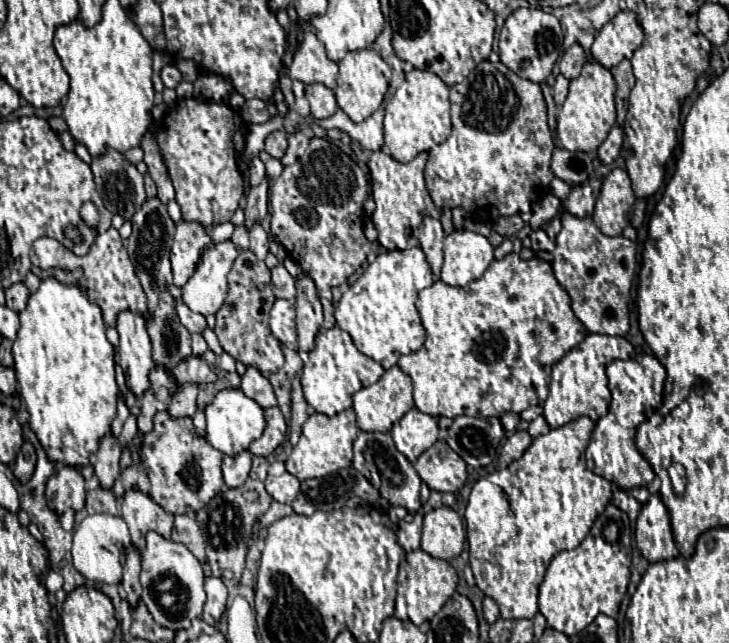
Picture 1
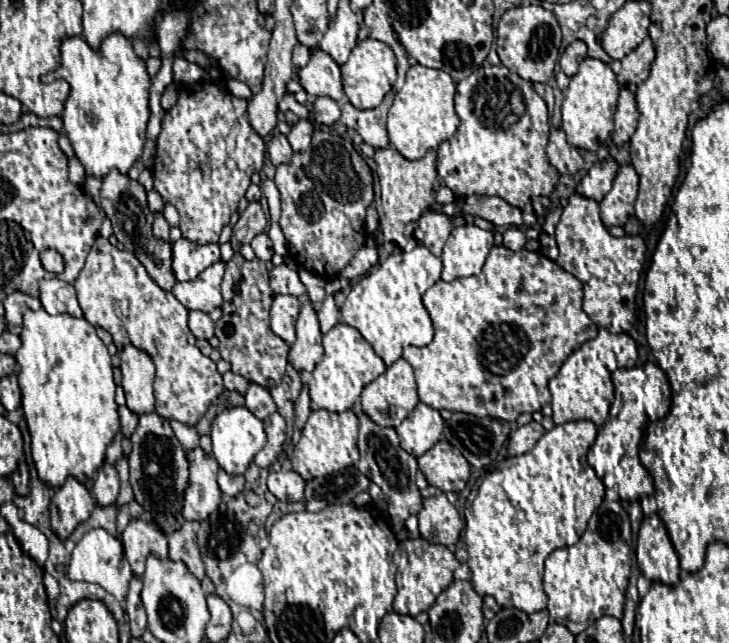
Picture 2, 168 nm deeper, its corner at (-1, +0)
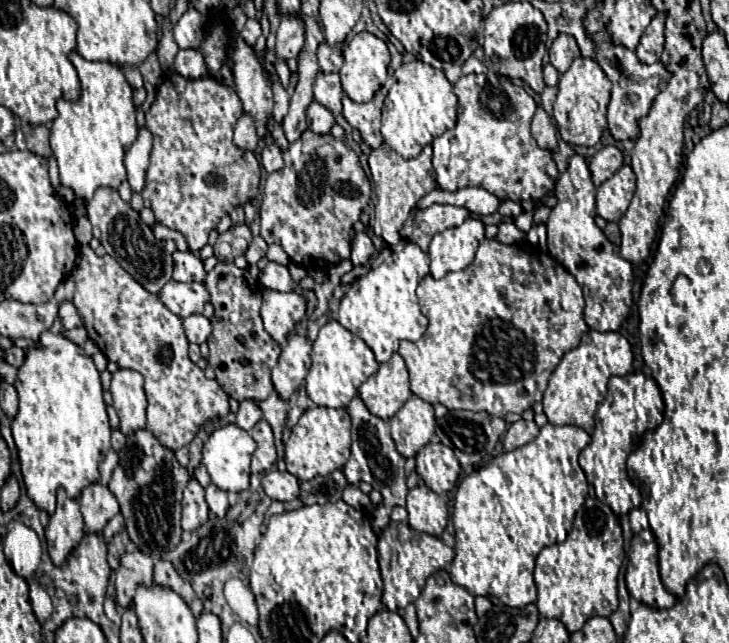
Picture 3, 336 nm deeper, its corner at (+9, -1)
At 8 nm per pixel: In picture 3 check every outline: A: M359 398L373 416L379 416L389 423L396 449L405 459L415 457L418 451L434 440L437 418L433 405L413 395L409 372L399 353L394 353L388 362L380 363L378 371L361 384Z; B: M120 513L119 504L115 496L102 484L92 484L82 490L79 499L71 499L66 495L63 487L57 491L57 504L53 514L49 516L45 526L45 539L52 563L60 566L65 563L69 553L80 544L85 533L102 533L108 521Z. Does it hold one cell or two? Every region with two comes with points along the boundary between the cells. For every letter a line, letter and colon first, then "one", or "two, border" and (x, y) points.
A: two, border (413, 395), (400, 408), (388, 421)
B: two, border (79, 499), (79, 510), (85, 532)

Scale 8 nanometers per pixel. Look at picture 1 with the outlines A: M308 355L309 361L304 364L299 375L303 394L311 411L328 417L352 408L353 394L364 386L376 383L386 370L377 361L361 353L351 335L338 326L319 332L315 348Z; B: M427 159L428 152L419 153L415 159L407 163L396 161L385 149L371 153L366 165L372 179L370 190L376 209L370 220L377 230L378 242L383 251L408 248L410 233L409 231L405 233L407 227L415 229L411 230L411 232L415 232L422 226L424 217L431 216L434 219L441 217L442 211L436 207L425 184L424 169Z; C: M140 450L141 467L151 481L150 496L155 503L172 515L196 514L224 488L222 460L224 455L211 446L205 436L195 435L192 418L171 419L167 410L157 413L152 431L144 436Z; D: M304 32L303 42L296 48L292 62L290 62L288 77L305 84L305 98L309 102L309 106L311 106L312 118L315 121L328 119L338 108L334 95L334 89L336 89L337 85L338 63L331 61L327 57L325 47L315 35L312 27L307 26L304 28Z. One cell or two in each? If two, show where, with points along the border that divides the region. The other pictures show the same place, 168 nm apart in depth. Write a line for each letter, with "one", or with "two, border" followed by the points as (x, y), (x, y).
A: one
B: one
C: one
D: two, border (305, 85), (312, 82), (321, 82), (333, 90)

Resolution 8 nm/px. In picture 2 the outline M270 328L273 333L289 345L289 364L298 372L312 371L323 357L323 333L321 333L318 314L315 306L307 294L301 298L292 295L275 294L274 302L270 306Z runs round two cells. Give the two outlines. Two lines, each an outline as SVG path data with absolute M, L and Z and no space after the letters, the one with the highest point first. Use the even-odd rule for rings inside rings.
M275 294L274 302L270 306L270 328L289 346L292 346L297 337L295 326L299 310L299 298L292 295Z
M307 294L300 301L300 310L296 320L296 340L289 346L289 364L298 372L312 371L323 357L323 333L321 333L318 314Z

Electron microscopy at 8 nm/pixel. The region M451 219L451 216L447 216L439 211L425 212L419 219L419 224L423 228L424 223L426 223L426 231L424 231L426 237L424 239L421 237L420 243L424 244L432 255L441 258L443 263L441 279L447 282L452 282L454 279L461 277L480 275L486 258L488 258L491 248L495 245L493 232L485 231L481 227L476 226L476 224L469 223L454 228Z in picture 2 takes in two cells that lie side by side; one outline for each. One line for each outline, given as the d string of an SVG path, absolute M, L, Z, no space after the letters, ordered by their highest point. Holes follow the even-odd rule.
M428 211L421 215L419 224L423 226L426 223L426 231L424 231L424 239L421 237L420 243L429 249L430 253L435 257L442 258L443 247L452 232L453 221L451 216L443 214L443 212Z
M468 223L452 228L452 232L450 232L450 236L443 247L441 279L443 281L452 282L454 279L461 277L480 275L486 258L488 258L491 248L494 245L493 232L485 231L481 229L481 227L476 226L476 224Z

